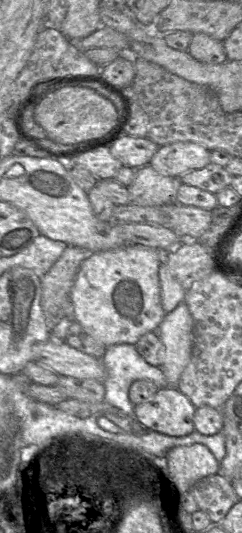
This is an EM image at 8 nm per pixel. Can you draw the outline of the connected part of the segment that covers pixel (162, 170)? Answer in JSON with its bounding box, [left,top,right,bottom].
[149,142,211,177]

